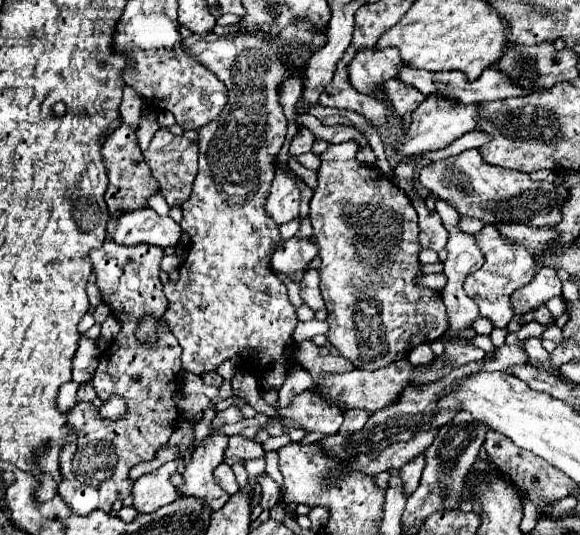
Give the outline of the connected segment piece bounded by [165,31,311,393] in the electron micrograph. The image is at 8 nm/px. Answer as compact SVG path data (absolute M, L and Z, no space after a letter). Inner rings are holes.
M245 31L235 37L217 37L215 33L209 33L209 37L203 39L197 35L189 35L181 41L181 45L191 57L201 61L201 65L217 73L217 77L229 87L229 103L225 105L225 113L221 113L221 117L197 131L199 173L189 201L185 201L185 205L181 207L181 227L189 235L187 259L179 269L179 281L165 283L165 295L169 299L165 319L171 333L183 347L183 369L203 375L215 371L227 359L247 351L247 359L259 361L257 365L253 365L253 369L271 373L275 377L259 383L261 391L279 391L283 385L283 371L291 365L289 346L293 343L292 334L298 318L295 307L289 303L287 286L271 273L269 249L277 247L279 227L275 225L275 221L271 221L271 217L265 215L265 199L275 177L275 155L279 153L287 135L287 117L283 115L283 109L279 105L277 89L279 83L285 79L285 73L289 73L291 65L303 63L309 57L311 49L303 45L295 53L281 57L281 45L265 45L265 41L261 41L261 33L249 35Z

